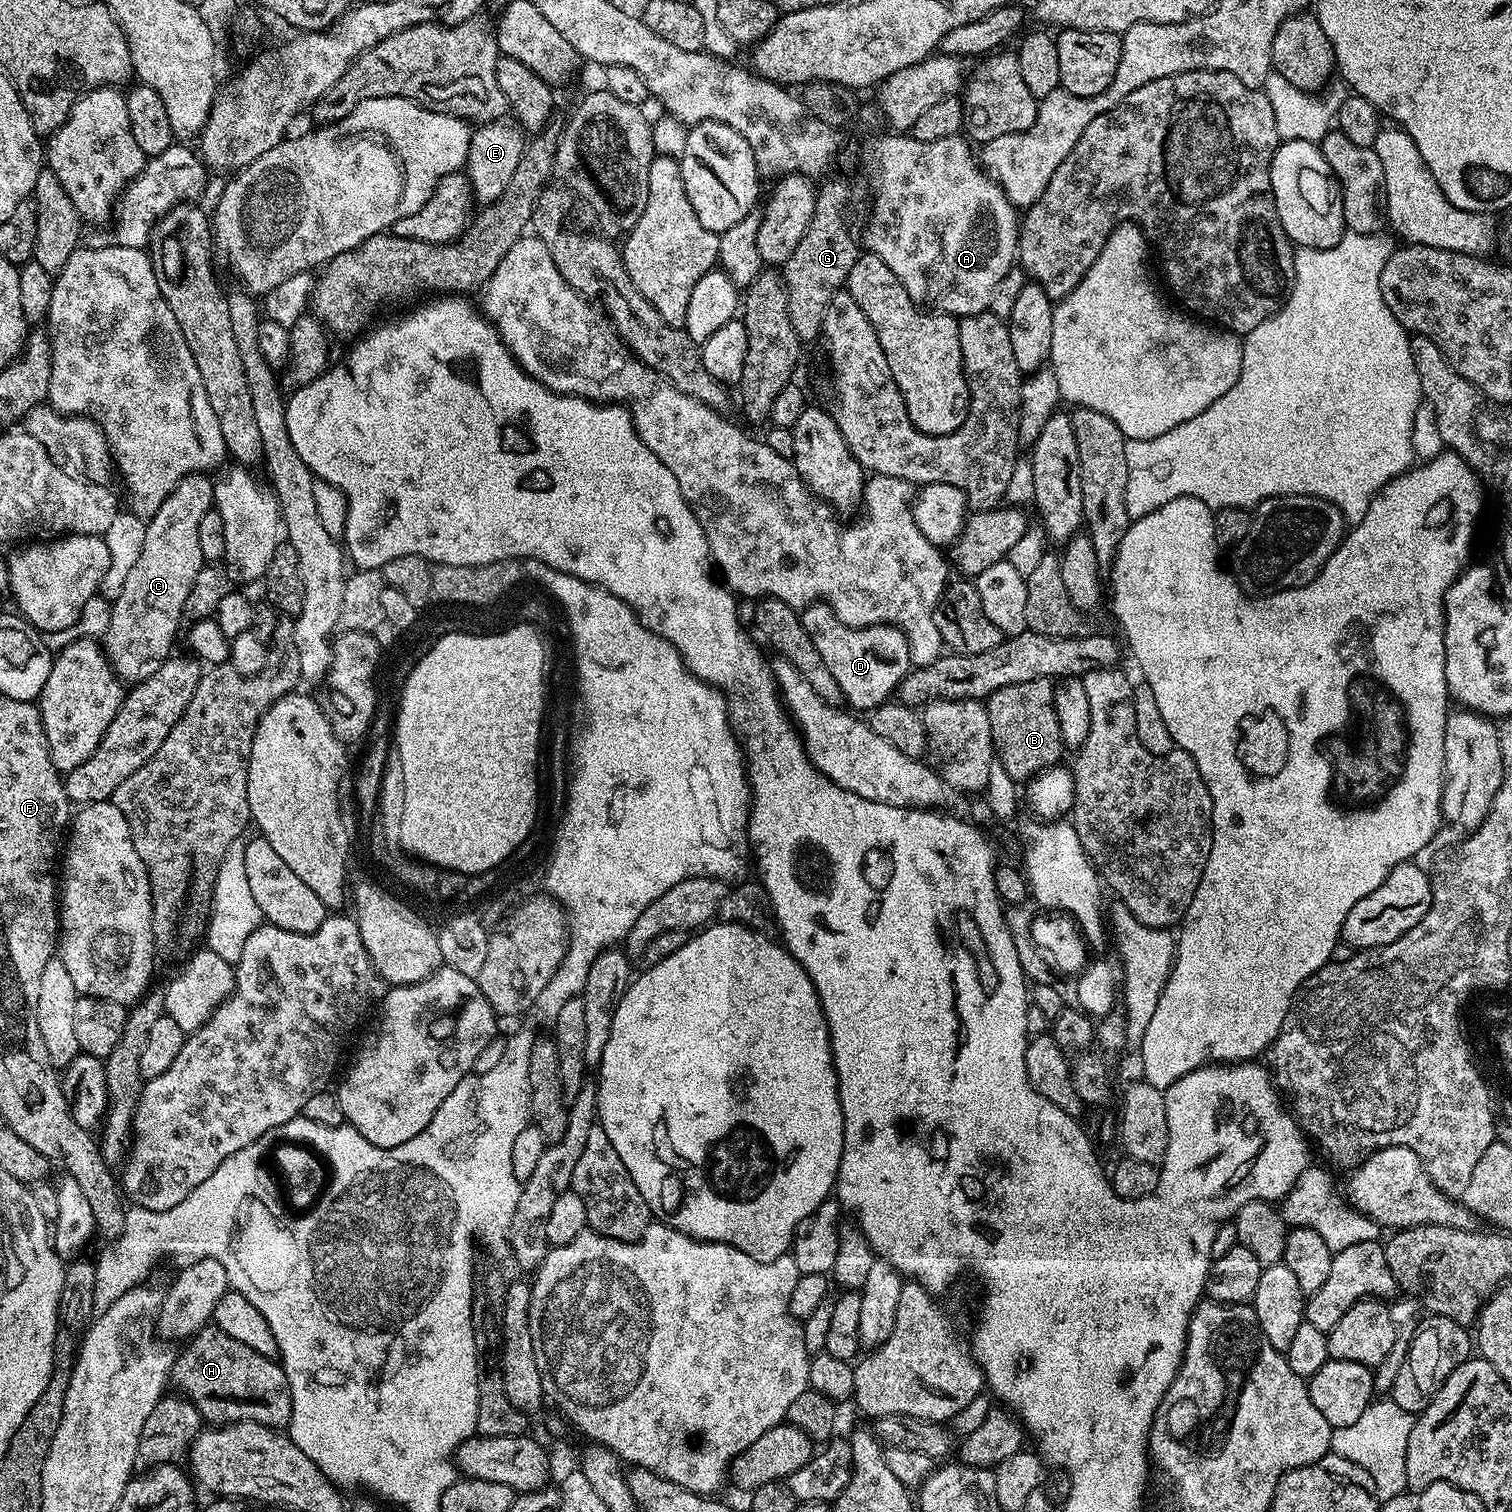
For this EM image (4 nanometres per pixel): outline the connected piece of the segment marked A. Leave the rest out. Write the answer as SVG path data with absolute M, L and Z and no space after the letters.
M911 134L888 135L892 136L878 137L864 152L864 164L868 167L868 176L872 179L872 190L877 196L872 204L872 217L869 218L868 225L864 228L863 247L871 255L882 258L882 262L886 262L890 270L894 270L894 278L902 282L906 294L910 294L910 298L921 309L957 318L976 316L980 312L988 311L988 303L994 294L994 286L998 286L998 282L1006 278L1006 270L1010 270L1018 260L1020 230L1017 209L1008 200L1008 195L1001 190L999 184L984 171L974 148L972 152L971 146L973 145L963 135L938 138L938 142L918 142Z

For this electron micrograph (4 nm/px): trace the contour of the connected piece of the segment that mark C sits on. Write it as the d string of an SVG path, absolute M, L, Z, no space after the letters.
M207 472L184 476L162 506L146 520L146 542L142 554L116 599L111 601L108 629L102 647L121 681L135 686L154 674L173 655L172 643L184 620L186 598L194 587L198 570L205 566L202 546L198 542L198 526L202 517L214 506L214 480Z

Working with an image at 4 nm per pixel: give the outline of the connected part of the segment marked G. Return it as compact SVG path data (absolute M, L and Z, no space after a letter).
M825 179L819 185L816 194L816 213L802 238L798 242L798 247L794 254L782 265L782 275L784 278L784 287L788 290L788 309L790 310L790 322L802 342L808 340L819 341L821 339L822 318L826 314L826 306L832 300L832 295L841 291L848 283L850 266L858 259L862 252L858 247L858 240L852 237L852 232L848 229L848 216L844 211L848 208L848 184L844 180Z

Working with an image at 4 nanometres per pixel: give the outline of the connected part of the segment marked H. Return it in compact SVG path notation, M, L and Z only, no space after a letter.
M214 1326L201 1328L188 1345L184 1353L177 1355L170 1380L191 1400L200 1412L201 1421L223 1426L249 1420L273 1430L287 1429L292 1417L292 1399L288 1379L279 1363L260 1356L250 1346L242 1346L242 1342L234 1342L234 1338Z

